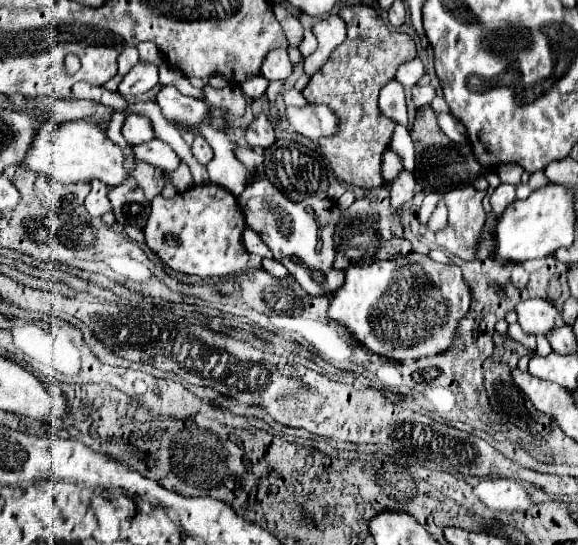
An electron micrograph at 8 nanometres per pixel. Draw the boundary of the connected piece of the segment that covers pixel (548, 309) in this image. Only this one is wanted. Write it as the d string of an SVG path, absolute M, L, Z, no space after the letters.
M525 299L521 303L517 303L515 307L517 317L519 317L519 325L523 327L523 331L533 333L533 335L547 335L549 329L553 329L555 325L555 307L547 301L547 299Z

